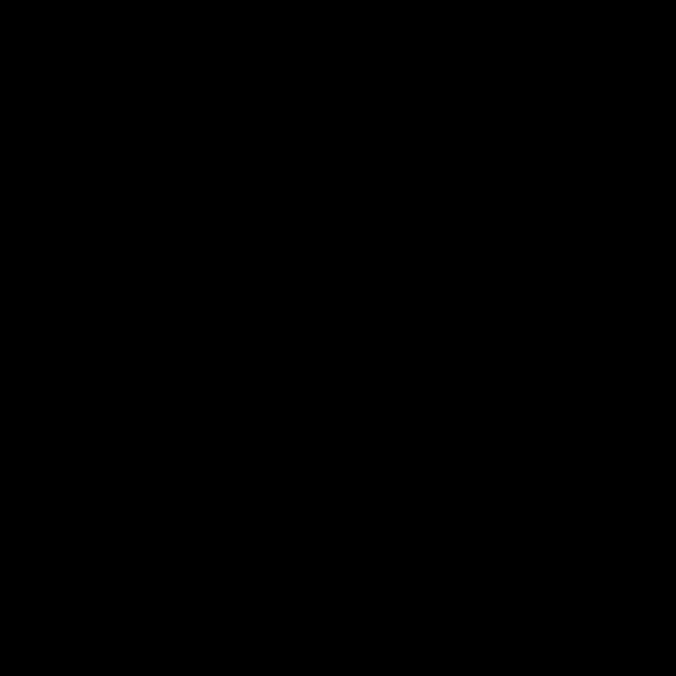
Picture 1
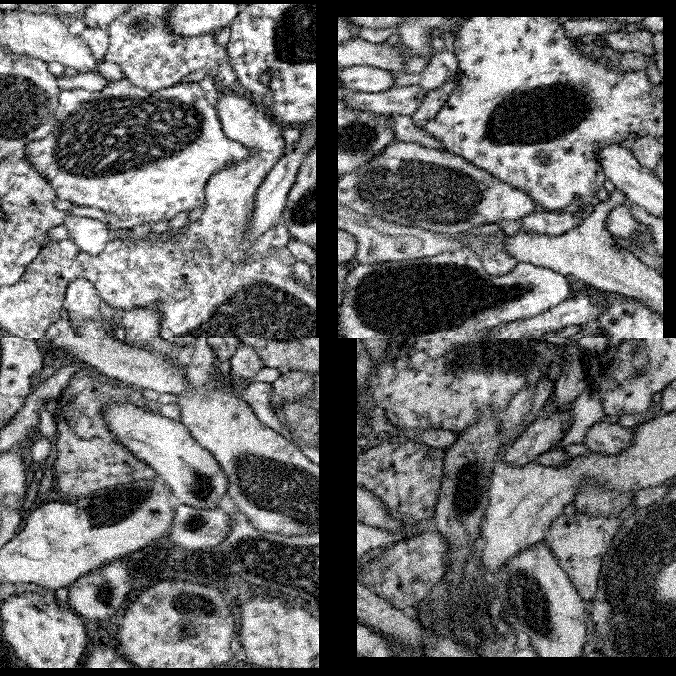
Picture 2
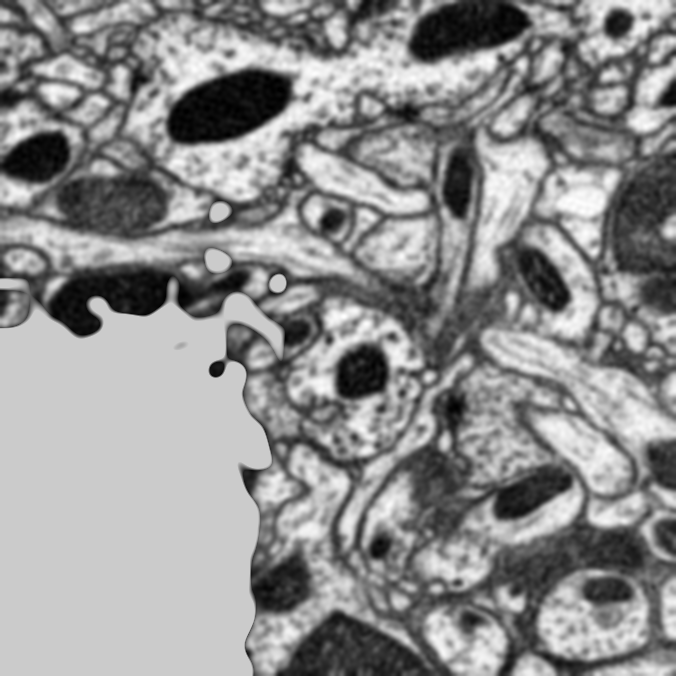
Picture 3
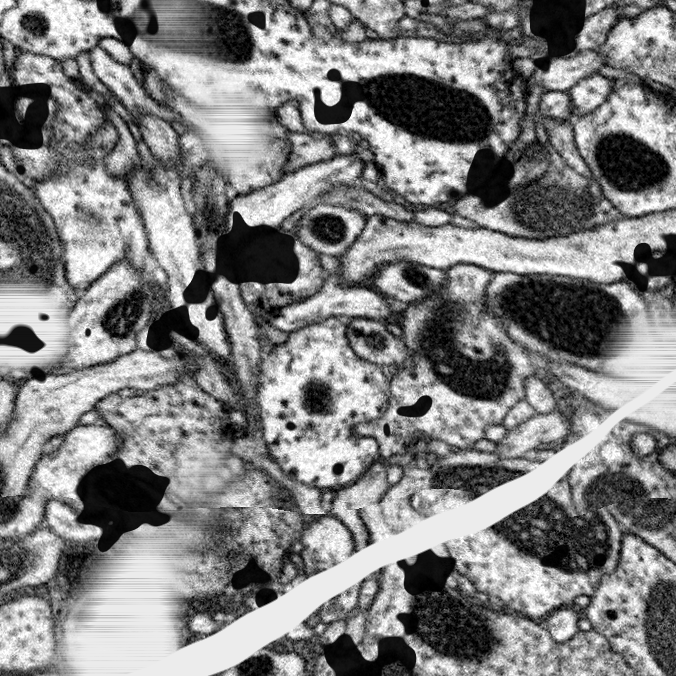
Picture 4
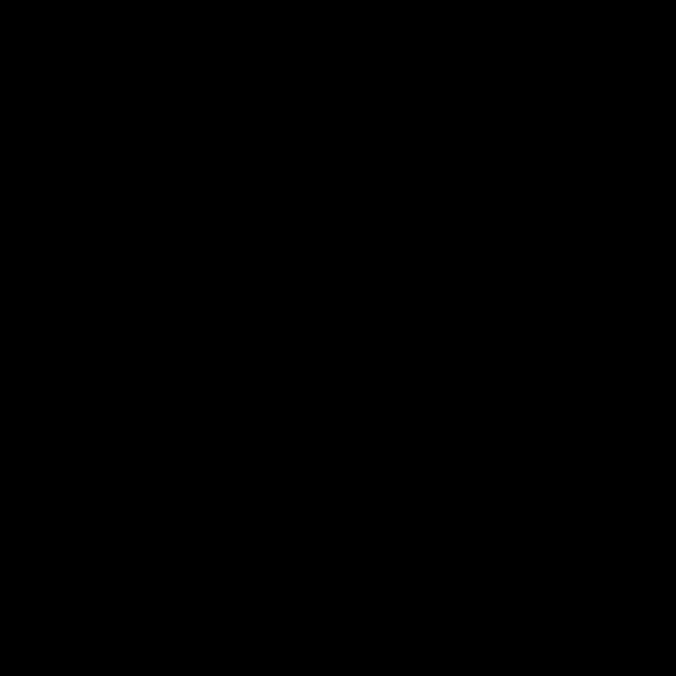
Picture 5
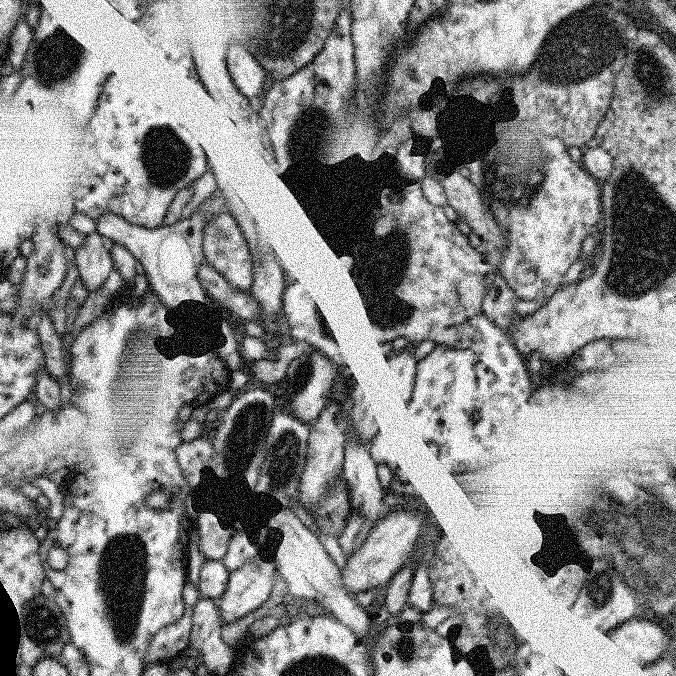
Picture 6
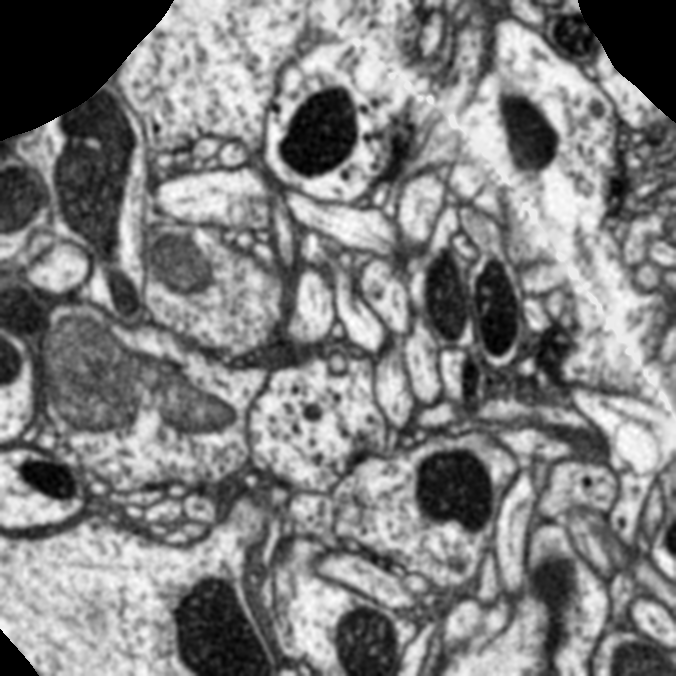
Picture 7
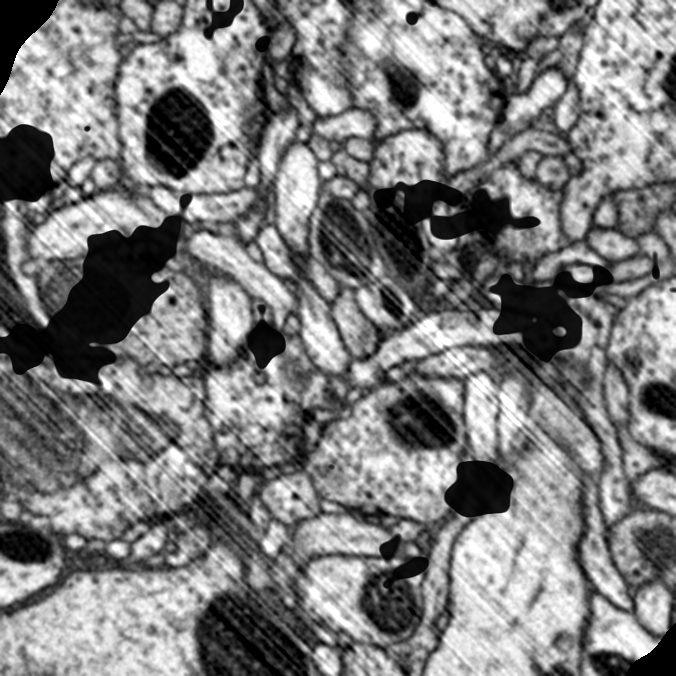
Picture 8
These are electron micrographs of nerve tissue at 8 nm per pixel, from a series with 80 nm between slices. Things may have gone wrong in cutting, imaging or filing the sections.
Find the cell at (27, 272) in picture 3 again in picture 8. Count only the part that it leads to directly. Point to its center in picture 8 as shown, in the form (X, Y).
(662, 491)

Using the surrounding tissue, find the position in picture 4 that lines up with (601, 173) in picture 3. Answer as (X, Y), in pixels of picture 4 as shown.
(69, 196)

